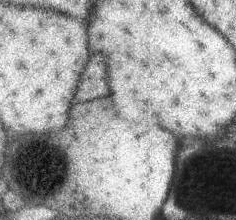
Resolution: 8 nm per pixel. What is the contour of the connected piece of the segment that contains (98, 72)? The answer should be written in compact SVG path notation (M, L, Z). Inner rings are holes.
M92 55L80 77L74 101L92 101L96 97L106 97L108 93L110 91L106 81L106 57Z

